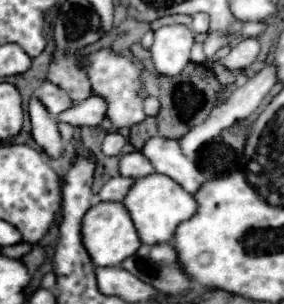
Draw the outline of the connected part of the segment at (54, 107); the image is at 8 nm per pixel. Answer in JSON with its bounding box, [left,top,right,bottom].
[38,80,72,114]

